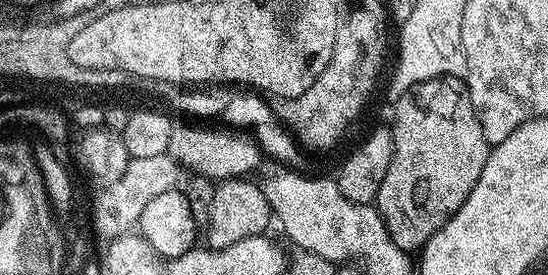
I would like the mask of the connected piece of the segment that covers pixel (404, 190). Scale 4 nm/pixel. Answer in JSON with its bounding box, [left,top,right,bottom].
[374,75,490,253]

